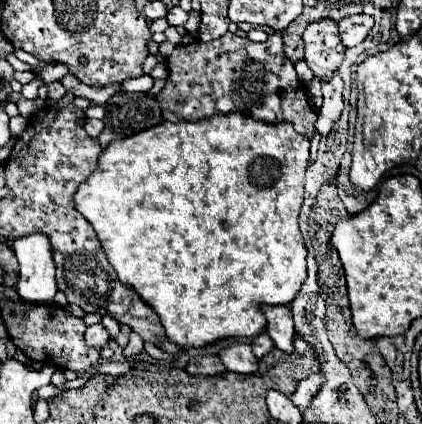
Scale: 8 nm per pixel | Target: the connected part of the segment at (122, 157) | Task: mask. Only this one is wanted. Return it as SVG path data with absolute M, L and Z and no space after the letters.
M241 112L215 114L213 118L203 118L197 122L161 122L149 130L141 130L129 138L111 142L105 152L99 156L99 168L79 186L75 194L75 208L91 222L101 240L101 246L109 258L109 264L115 268L119 280L129 284L139 296L159 314L165 334L177 346L201 348L219 338L251 338L265 328L265 318L261 312L261 304L289 304L305 276L305 244L297 224L301 202L303 202L303 176L309 166L309 140L295 132L293 124L279 122L267 124L257 122Z

